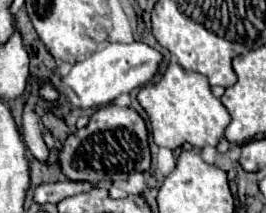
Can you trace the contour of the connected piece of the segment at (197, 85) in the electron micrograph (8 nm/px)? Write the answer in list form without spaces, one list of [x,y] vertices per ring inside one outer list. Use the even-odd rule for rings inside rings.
[[[170,63],[160,81],[142,87],[138,101],[150,117],[156,145],[168,149],[178,149],[184,143],[190,143],[194,147],[216,147],[224,137],[224,127],[228,127],[232,119],[222,101],[212,95],[208,79],[200,73],[180,67],[178,63]]]

